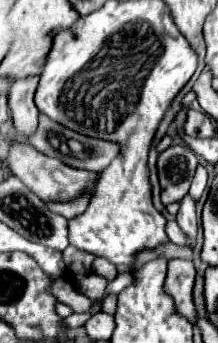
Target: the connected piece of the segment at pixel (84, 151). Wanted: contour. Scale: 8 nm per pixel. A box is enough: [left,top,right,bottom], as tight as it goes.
[28,113,120,171]

